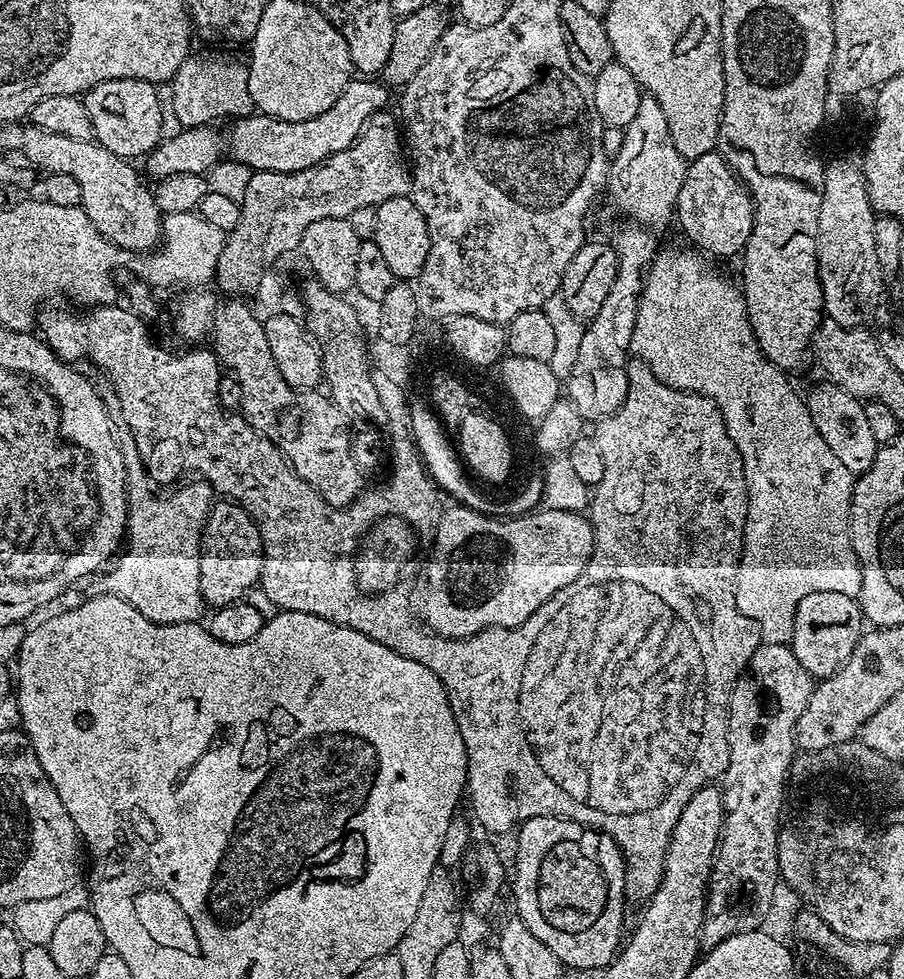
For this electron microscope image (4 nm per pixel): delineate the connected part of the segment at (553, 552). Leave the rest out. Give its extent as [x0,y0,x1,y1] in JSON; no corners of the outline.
[429,506,594,640]

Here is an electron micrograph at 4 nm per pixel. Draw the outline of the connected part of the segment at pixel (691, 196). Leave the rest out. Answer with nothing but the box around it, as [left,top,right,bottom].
[675,150,754,256]

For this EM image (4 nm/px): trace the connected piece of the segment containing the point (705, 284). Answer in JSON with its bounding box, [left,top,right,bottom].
[631,251,862,644]

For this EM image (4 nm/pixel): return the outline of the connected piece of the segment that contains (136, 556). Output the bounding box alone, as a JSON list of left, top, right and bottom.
[108,434,214,624]

